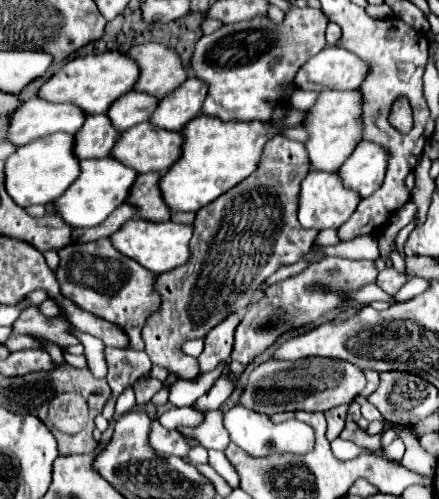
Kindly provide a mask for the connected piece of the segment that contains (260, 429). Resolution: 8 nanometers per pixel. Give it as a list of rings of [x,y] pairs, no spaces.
[[[234,406],[224,414],[224,428],[230,434],[230,440],[240,446],[250,456],[268,456],[276,452],[288,452],[288,454],[304,454],[314,448],[314,432],[312,426],[300,422],[300,420],[286,420],[280,424],[270,422],[268,416],[258,414],[254,410],[248,410],[244,406]]]

